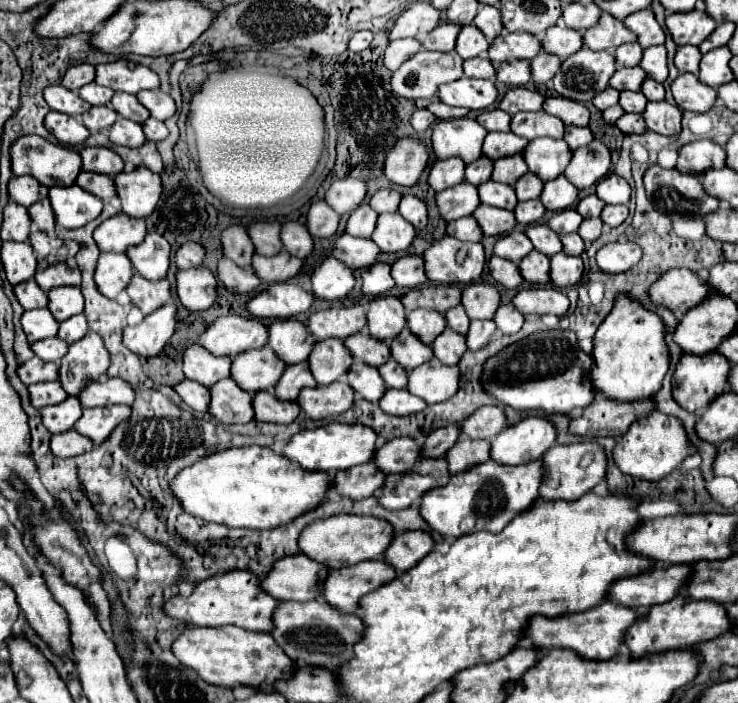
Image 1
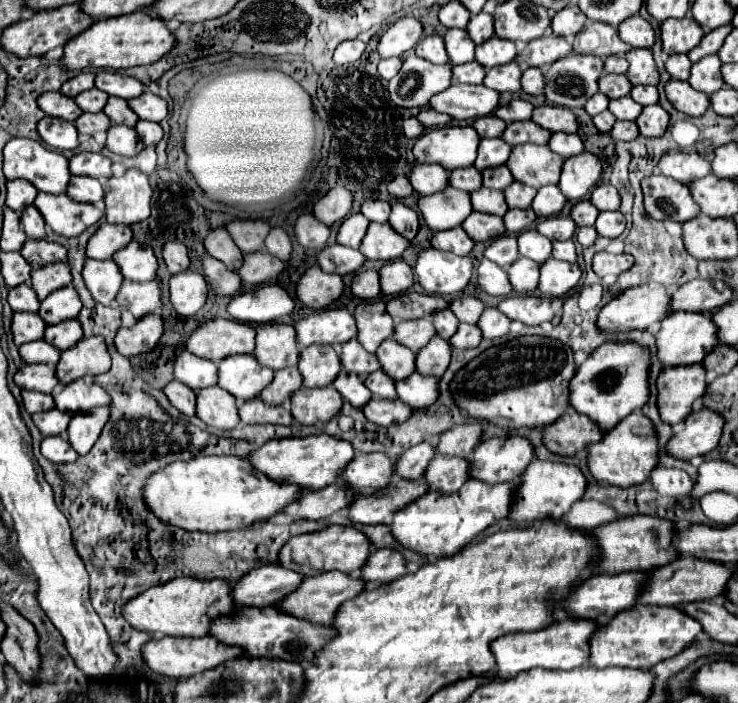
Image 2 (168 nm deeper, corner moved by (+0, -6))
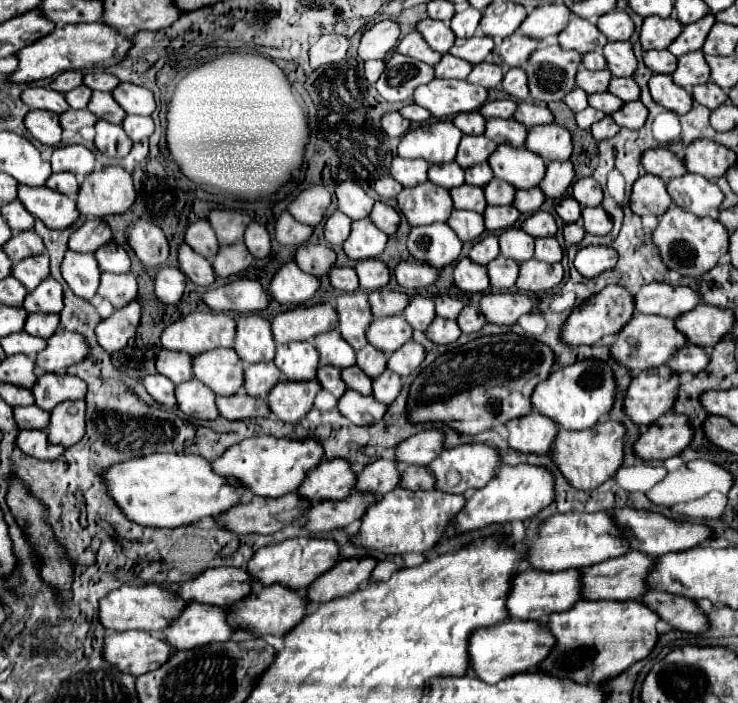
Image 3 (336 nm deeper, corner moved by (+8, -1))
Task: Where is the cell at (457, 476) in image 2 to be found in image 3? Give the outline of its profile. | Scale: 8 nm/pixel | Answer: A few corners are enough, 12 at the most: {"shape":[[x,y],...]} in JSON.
{"shape":[[422,465],[406,467],[400,485],[410,491],[432,489],[434,477]]}

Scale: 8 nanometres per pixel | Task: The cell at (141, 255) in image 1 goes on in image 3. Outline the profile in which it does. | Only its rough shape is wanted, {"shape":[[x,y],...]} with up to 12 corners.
{"shape":[[114,241],[94,253],[102,273],[128,273],[130,257]]}

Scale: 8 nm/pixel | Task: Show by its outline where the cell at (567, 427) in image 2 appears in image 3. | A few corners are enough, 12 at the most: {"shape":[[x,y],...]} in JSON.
{"shape":[[530,411],[506,423],[508,445],[548,453],[556,437],[550,419]]}

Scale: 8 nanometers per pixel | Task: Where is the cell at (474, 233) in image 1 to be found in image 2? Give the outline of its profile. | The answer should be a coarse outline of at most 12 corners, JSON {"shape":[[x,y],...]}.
{"shape":[[462,226],[436,232],[432,246],[468,256],[472,238]]}

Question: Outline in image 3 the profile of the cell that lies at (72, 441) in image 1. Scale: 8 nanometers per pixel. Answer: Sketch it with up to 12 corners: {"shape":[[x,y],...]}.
{"shape":[[20,431],[16,445],[42,461],[58,459],[64,447],[44,431]]}

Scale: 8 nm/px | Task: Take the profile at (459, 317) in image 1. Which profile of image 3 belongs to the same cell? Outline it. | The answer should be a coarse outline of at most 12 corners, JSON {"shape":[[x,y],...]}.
{"shape":[[416,295],[404,309],[412,329],[426,331],[432,323],[434,301]]}

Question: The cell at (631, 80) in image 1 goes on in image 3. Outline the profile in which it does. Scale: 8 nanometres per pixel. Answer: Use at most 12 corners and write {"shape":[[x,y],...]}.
{"shape":[[580,69],[576,87],[588,95],[606,91],[612,73]]}

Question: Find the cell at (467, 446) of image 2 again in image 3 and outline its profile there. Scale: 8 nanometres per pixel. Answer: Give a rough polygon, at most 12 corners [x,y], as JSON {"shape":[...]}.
{"shape":[[420,431],[394,447],[398,465],[428,465],[442,431]]}

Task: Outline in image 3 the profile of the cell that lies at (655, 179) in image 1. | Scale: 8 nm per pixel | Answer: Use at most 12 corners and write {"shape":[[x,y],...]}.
{"shape":[[642,175],[632,185],[630,209],[660,217],[672,199],[666,181]]}

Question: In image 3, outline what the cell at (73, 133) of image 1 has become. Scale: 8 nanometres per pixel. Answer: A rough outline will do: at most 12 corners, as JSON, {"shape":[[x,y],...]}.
{"shape":[[28,111],[26,129],[42,143],[56,147],[62,139],[58,115]]}

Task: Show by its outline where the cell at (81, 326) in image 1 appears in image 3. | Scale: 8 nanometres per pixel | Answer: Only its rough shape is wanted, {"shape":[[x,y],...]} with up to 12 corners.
{"shape":[[28,315],[24,331],[48,339],[60,327],[60,315]]}

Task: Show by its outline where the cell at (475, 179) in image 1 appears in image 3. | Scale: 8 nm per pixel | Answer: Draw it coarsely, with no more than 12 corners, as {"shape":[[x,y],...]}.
{"shape":[[452,163],[430,165],[428,179],[452,189],[464,183],[464,169]]}

